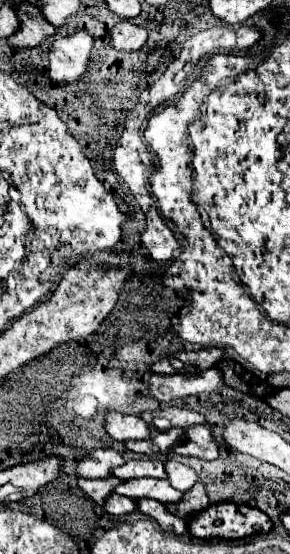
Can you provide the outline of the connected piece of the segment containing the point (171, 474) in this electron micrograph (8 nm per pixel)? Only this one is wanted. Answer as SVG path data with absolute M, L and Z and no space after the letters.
M168 459L164 463L164 469L166 469L166 479L170 481L170 485L176 489L176 491L188 491L188 487L192 487L192 483L198 483L198 477L194 475L194 471L178 461L172 461Z

